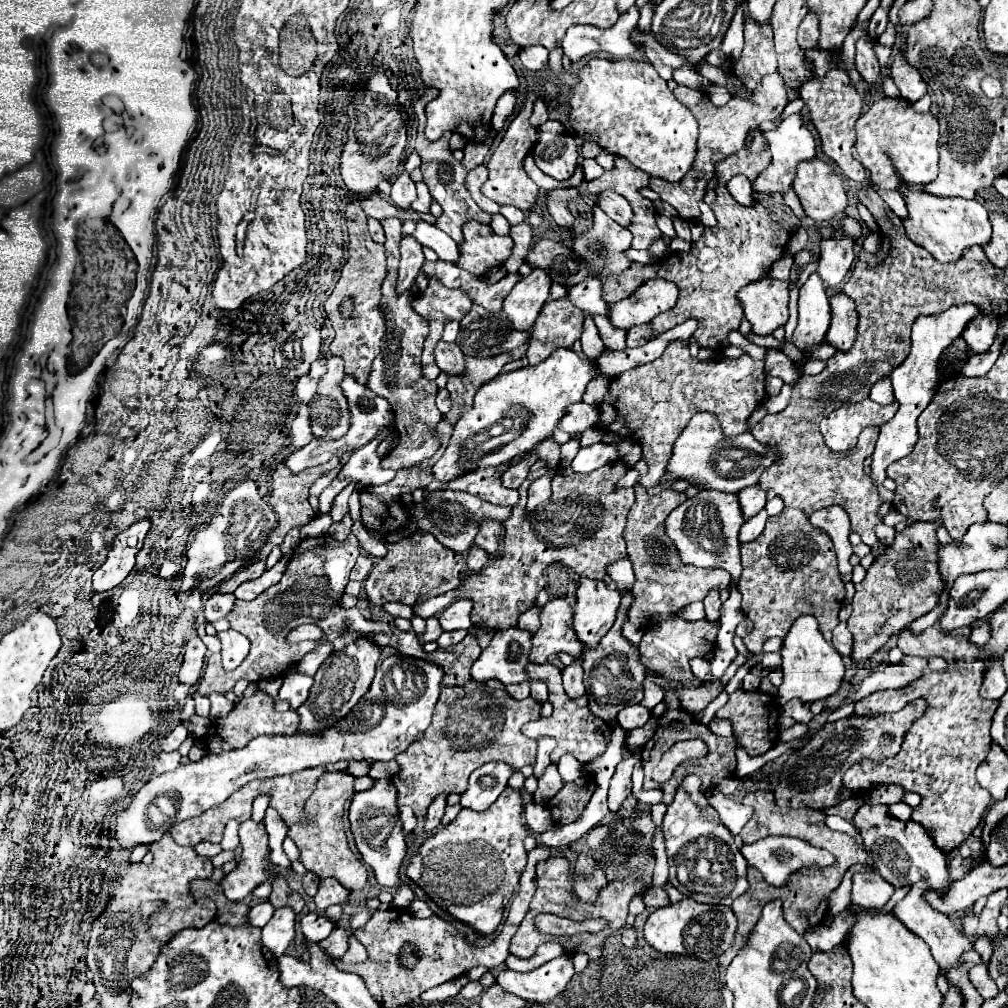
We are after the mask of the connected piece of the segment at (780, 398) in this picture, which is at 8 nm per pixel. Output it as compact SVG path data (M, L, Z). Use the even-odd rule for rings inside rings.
M783 385L783 389L779 391L779 395L775 395L775 397L765 397L765 409L767 409L767 413L771 415L771 413L779 413L779 411L783 411L783 407L787 407L787 403L789 403L789 397L791 397L791 387L787 387L787 385Z

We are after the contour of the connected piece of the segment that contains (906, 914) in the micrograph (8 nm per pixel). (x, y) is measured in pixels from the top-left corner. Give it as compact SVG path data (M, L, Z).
M919 881L915 887L909 889L909 893L899 901L895 903L895 907L891 909L891 913L911 931L915 933L917 937L921 937L929 949L931 949L931 955L933 959L939 963L939 967L953 967L953 965L959 965L959 959L963 955L963 951L971 949L973 943L953 925L953 921L941 913L941 911L935 911L927 901L925 901L925 891L927 891L927 882Z

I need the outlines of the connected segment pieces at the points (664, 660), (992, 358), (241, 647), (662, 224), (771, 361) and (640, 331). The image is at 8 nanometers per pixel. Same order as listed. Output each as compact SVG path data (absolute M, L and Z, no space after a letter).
M675 615L671 619L659 621L657 625L645 629L645 633L637 645L641 663L651 671L659 671L659 675L671 675L671 679L683 683L683 687L695 687L695 685L699 685L699 681L691 675L689 661L693 657L701 657L703 653L707 653L715 647L717 631L719 631L719 623L715 627L711 627L711 623L707 623L705 619L691 623L691 621L685 621L679 615Z
M995 341L995 345L987 353L971 355L969 361L963 365L963 369L959 369L959 373L963 377L981 377L981 375L985 375L993 367L995 361L997 361L997 341Z
M227 629L223 633L217 633L217 637L221 639L221 657L223 657L223 667L226 671L231 671L238 667L247 656L247 641L237 641L243 639L241 633Z
M657 214L656 218L661 218L661 219L656 219L657 226L659 227L661 233L663 235L668 236L671 239L675 238L676 233L673 227L672 219L669 219L669 217L661 214Z
M769 349L767 357L765 357L765 371L771 377L781 377L791 387L795 387L799 377L803 375L801 367L795 369L795 363L785 353L779 353L777 349Z
M645 323L645 325L633 325L627 329L627 345L629 347L639 347L645 345L647 341L651 341L655 337L653 329Z

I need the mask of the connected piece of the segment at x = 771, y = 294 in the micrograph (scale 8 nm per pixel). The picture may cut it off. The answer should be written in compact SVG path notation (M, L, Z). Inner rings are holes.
M771 277L761 279L759 283L749 283L743 291L739 291L739 301L743 305L743 313L751 323L751 331L755 335L771 335L775 329L783 327L789 319L789 281L775 281Z

